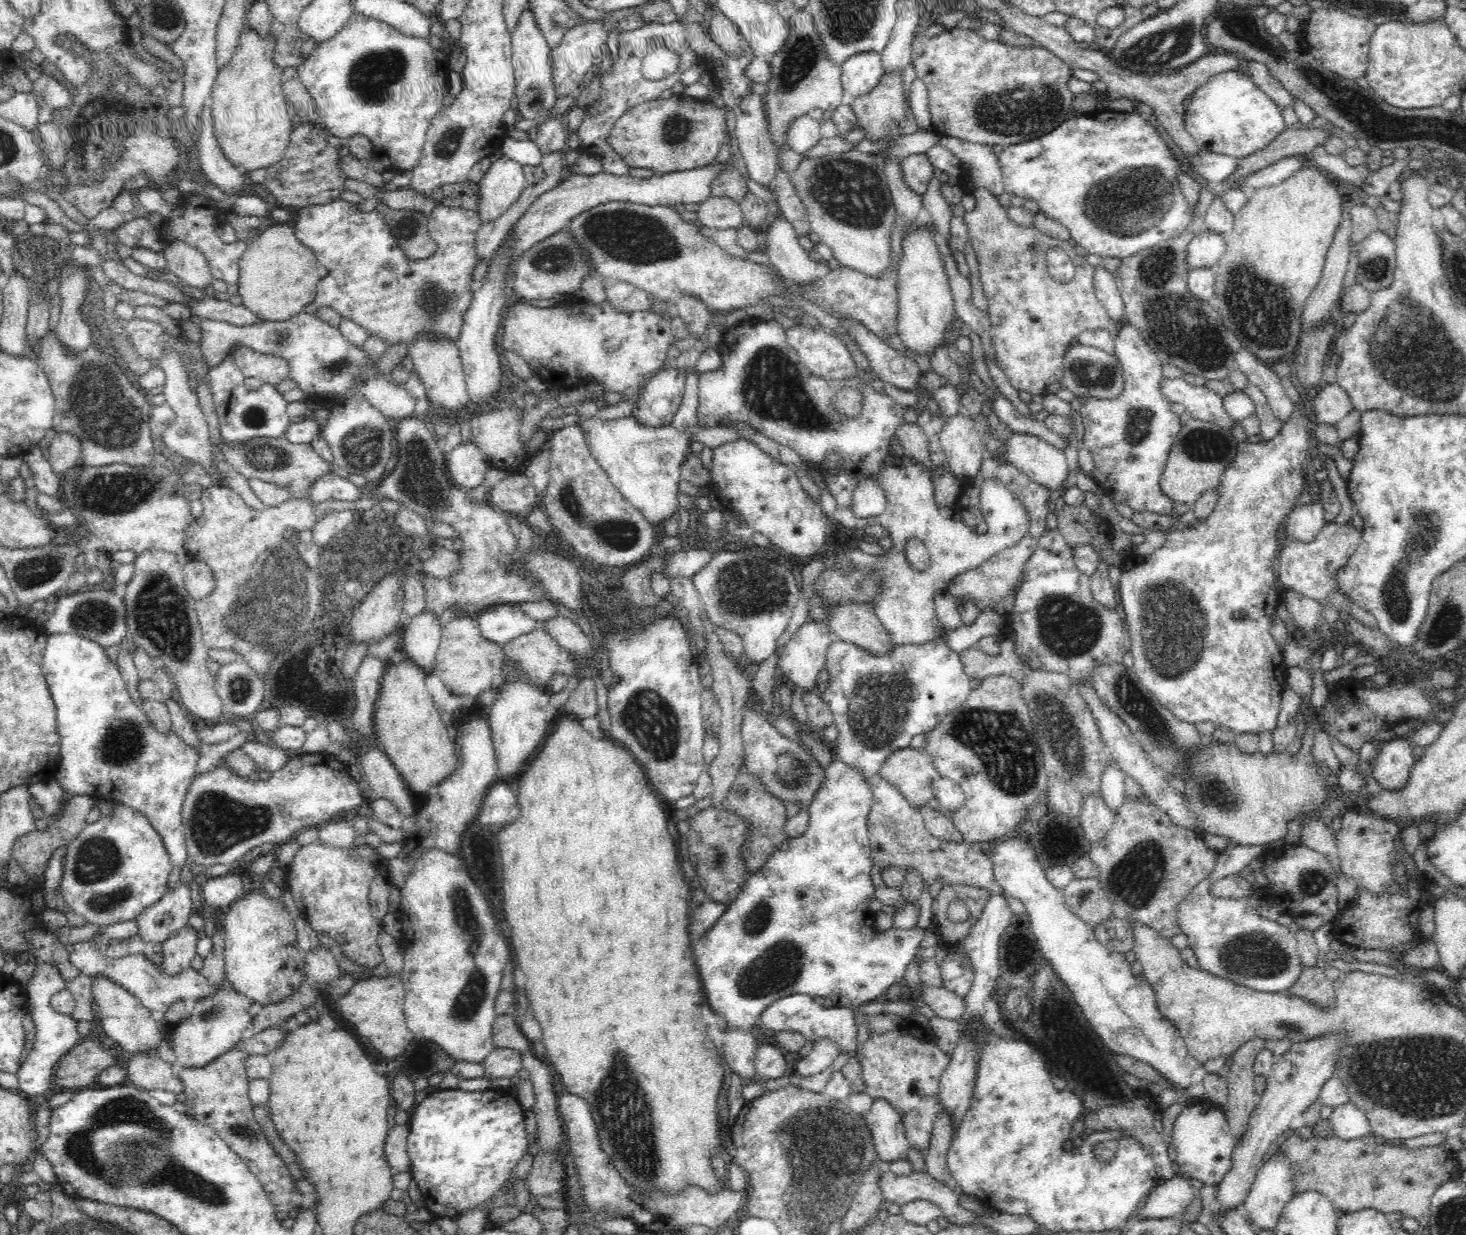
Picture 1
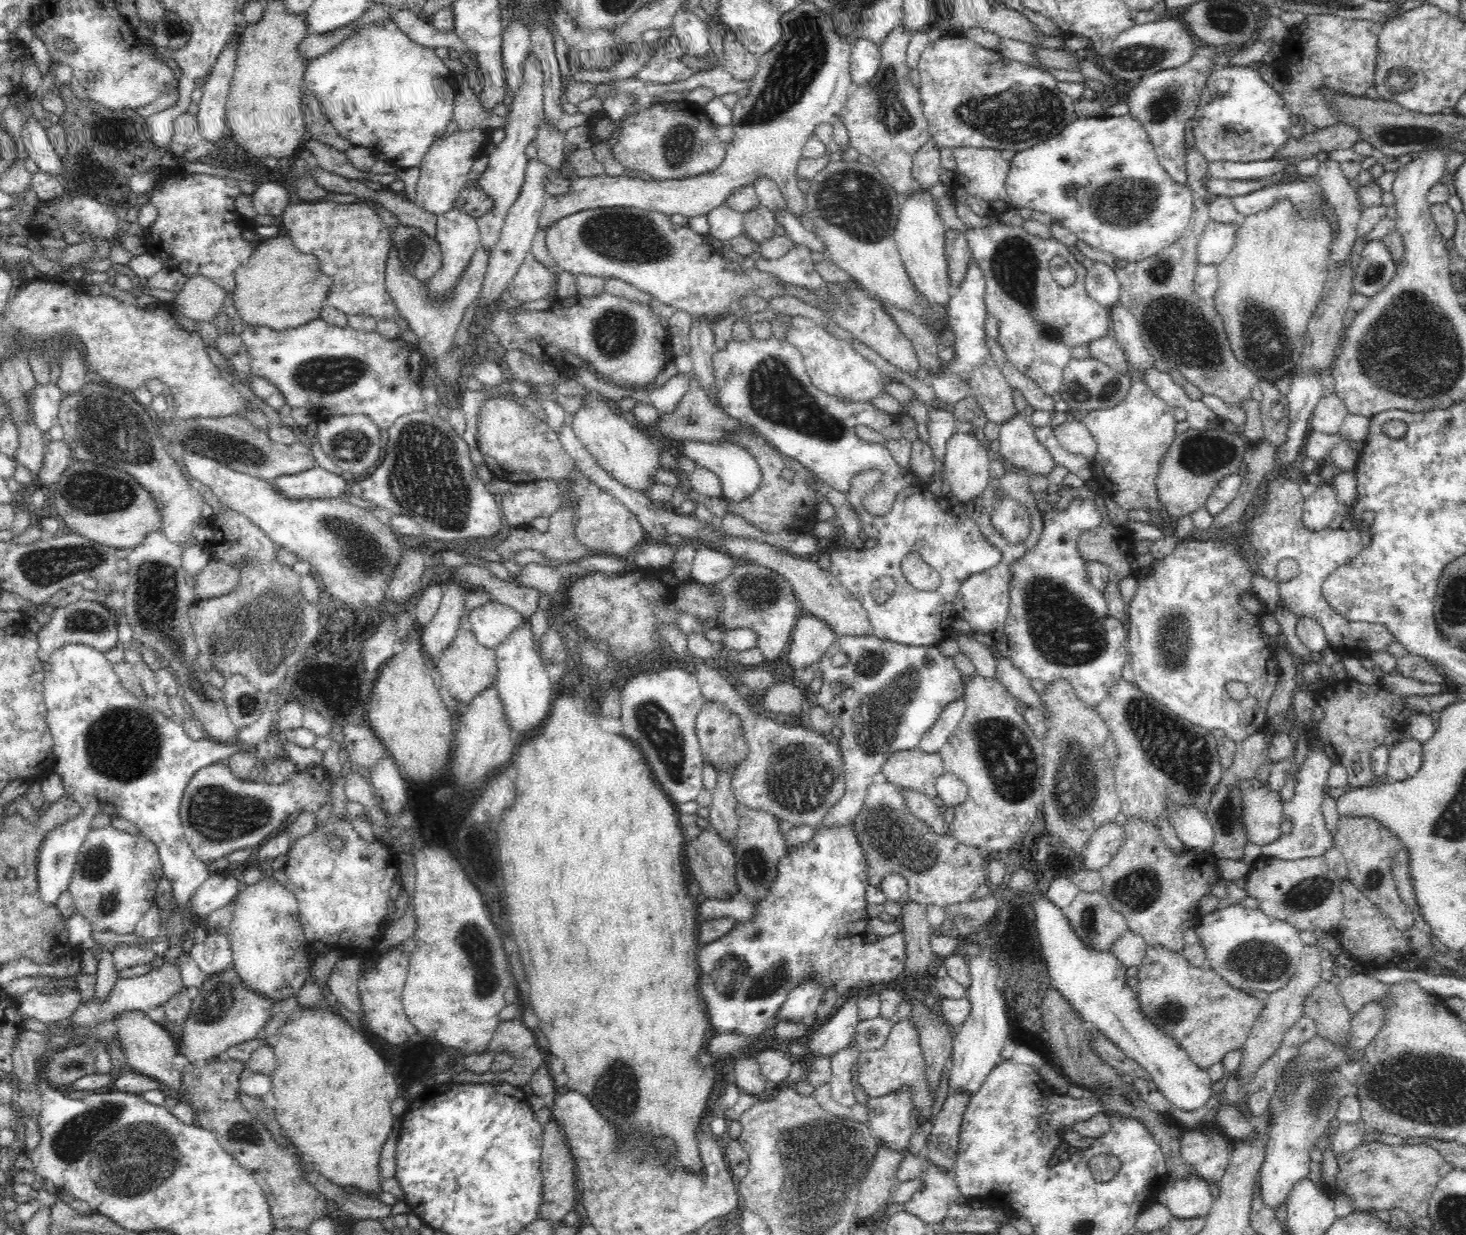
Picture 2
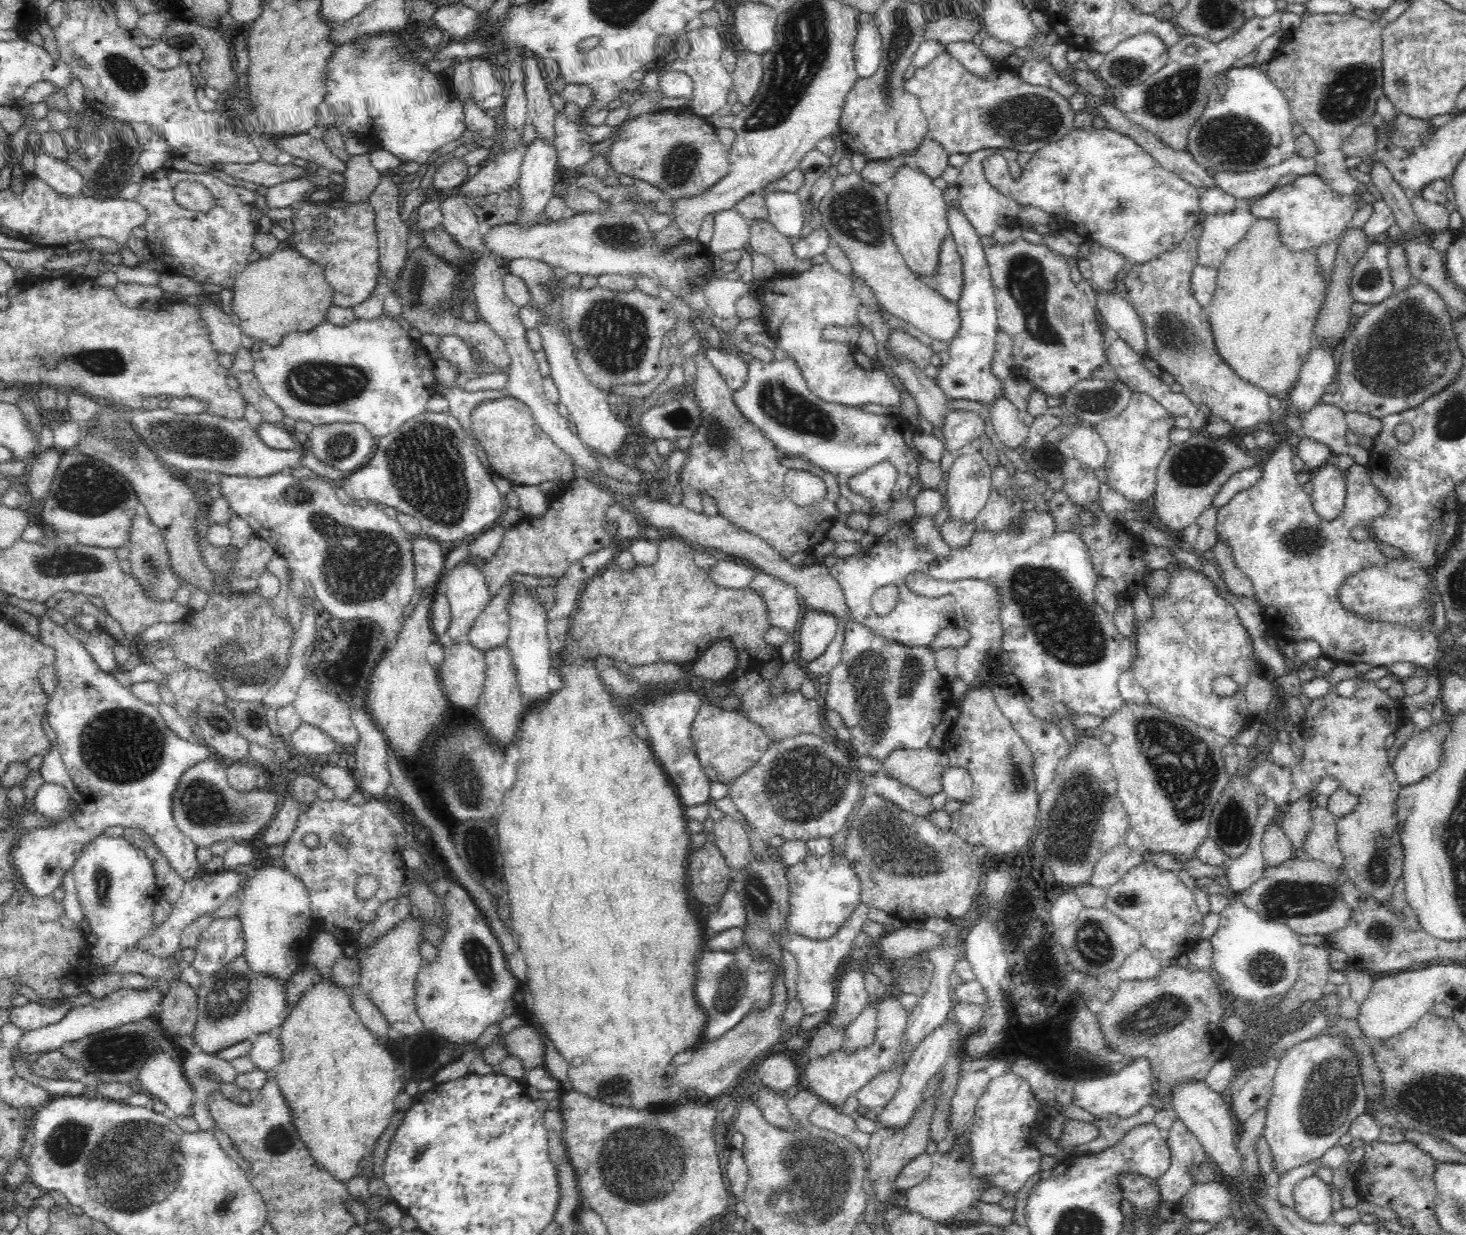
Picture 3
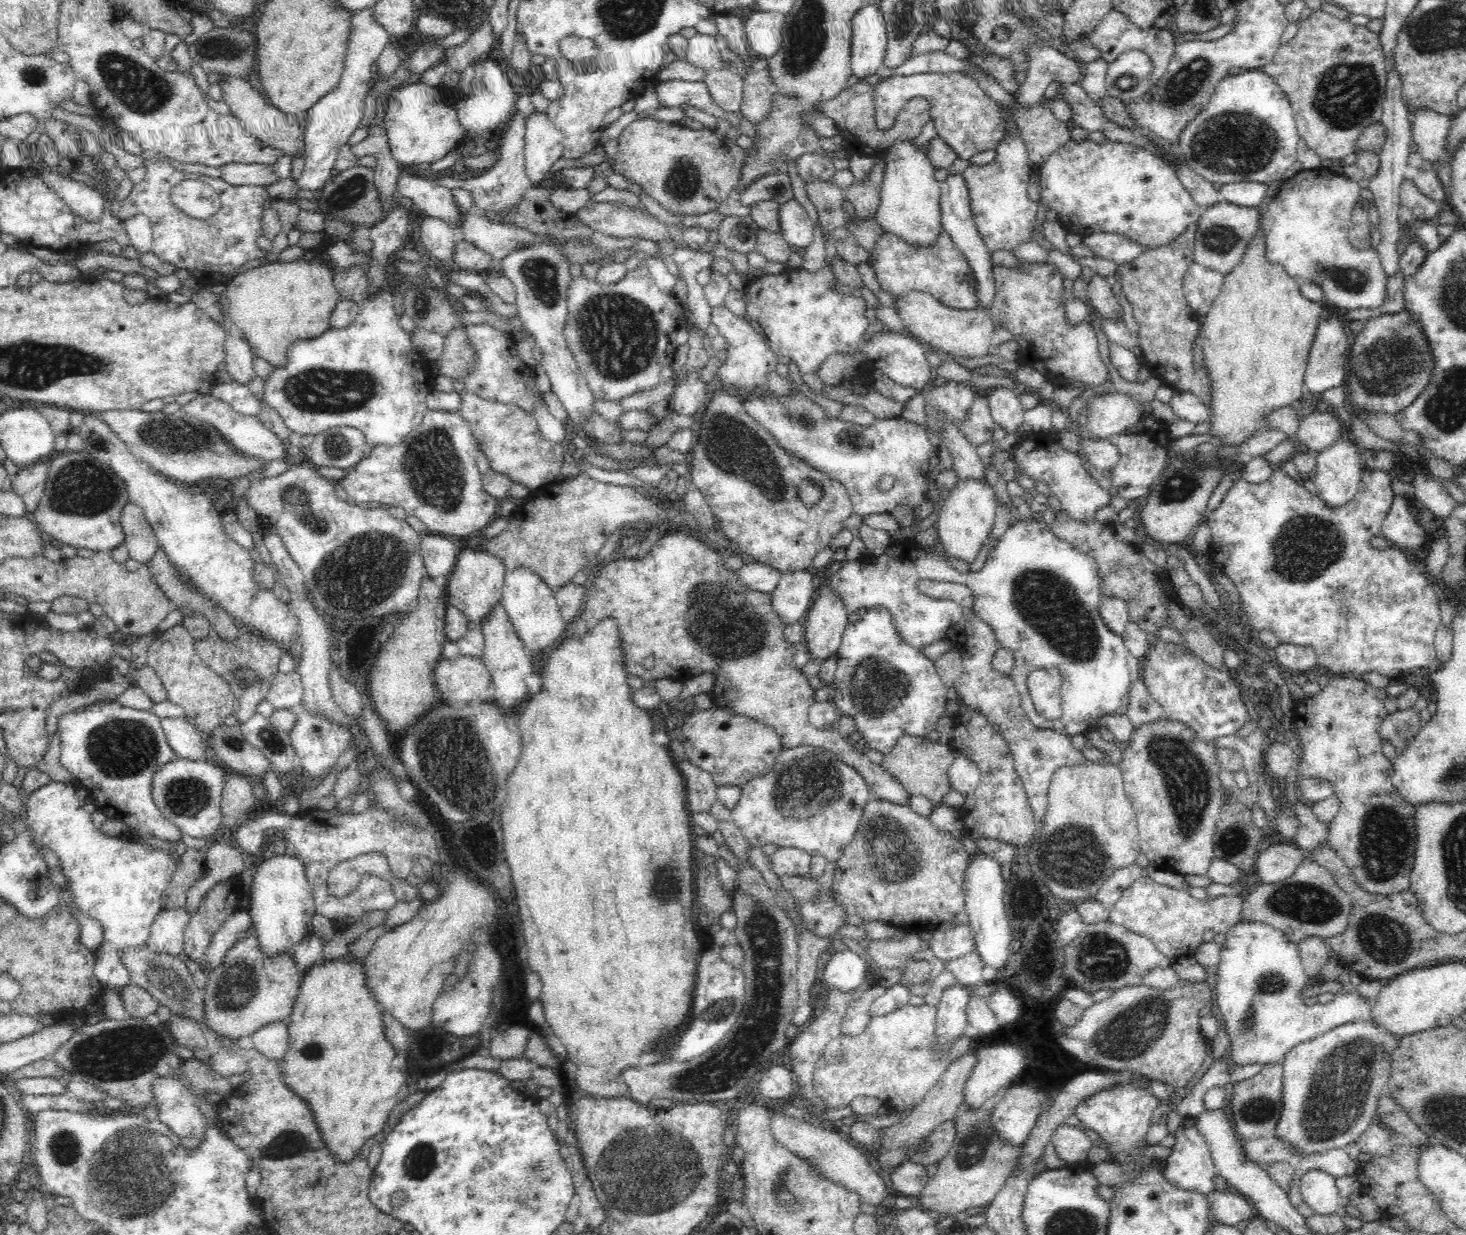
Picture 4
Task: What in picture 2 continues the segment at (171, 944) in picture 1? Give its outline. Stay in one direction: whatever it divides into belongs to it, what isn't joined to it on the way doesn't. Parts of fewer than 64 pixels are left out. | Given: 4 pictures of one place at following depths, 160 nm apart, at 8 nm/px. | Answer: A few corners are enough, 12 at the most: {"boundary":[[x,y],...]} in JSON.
{"boundary":[[179,962],[118,979],[104,1001],[80,1003],[72,1027],[109,1026],[164,1004],[183,985]]}

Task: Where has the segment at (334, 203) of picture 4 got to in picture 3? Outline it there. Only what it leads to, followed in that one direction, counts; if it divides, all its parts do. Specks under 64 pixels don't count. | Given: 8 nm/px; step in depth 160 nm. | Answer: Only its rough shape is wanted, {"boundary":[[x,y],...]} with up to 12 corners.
{"boundary":[[370,152],[352,155],[343,172],[342,194],[349,204],[368,205],[381,172]]}

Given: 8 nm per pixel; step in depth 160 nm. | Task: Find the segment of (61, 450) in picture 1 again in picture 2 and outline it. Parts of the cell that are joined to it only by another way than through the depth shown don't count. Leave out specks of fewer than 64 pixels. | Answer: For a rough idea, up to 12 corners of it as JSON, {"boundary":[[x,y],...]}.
{"boundary":[[65,440],[46,445],[35,485],[55,484],[73,459]]}

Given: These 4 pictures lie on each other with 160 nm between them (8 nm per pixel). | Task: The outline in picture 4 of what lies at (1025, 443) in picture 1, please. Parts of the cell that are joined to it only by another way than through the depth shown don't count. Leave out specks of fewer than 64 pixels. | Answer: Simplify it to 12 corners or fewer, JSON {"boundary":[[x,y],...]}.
{"boundary":[[997,387],[985,393],[994,421],[1018,434],[1024,421],[1019,396]]}

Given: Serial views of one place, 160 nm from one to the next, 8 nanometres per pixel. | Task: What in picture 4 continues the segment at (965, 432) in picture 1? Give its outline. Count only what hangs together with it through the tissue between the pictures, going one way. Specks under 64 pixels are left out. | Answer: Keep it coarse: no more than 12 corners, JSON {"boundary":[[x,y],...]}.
{"boundary":[[960,479],[936,520],[947,556],[976,560],[997,500],[987,480]]}

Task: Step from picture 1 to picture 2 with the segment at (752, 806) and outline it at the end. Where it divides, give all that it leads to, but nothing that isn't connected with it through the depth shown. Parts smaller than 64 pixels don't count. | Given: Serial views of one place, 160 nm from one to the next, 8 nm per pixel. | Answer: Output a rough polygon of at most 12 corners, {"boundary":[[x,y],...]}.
{"boundary":[[736,804],[739,892],[762,901],[788,854],[779,821]]}

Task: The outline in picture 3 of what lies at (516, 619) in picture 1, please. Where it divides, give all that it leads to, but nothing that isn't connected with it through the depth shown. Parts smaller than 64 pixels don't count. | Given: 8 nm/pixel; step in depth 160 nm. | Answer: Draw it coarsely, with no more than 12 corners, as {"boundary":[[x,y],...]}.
{"boundary":[[513,582],[488,600],[464,639],[487,651],[507,642]]}

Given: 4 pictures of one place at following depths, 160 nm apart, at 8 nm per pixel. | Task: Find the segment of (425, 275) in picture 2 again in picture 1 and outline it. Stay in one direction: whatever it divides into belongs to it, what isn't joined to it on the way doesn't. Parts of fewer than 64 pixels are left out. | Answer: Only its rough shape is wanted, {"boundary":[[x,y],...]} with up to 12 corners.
{"boundary":[[379,201],[384,217],[409,260],[430,258],[437,244],[429,216],[392,210]]}

